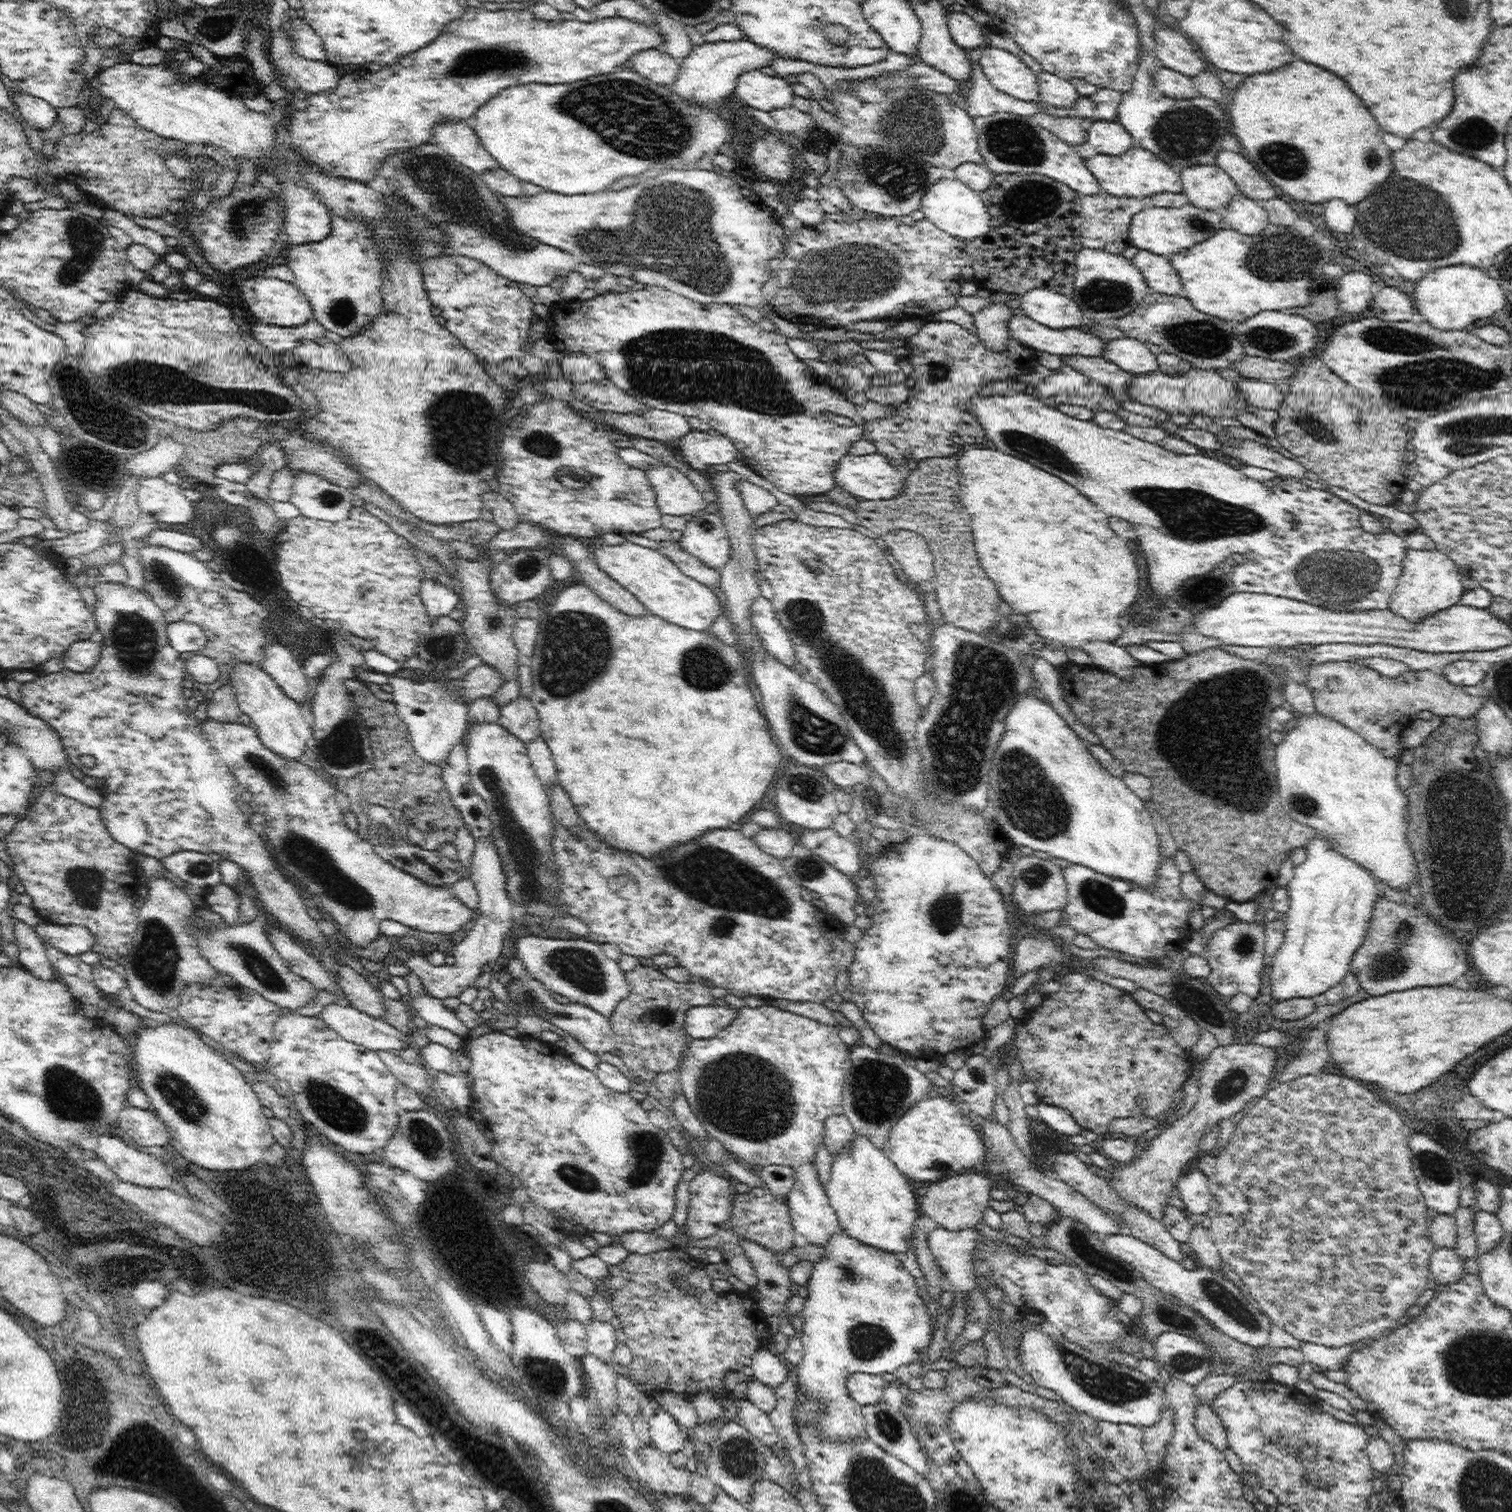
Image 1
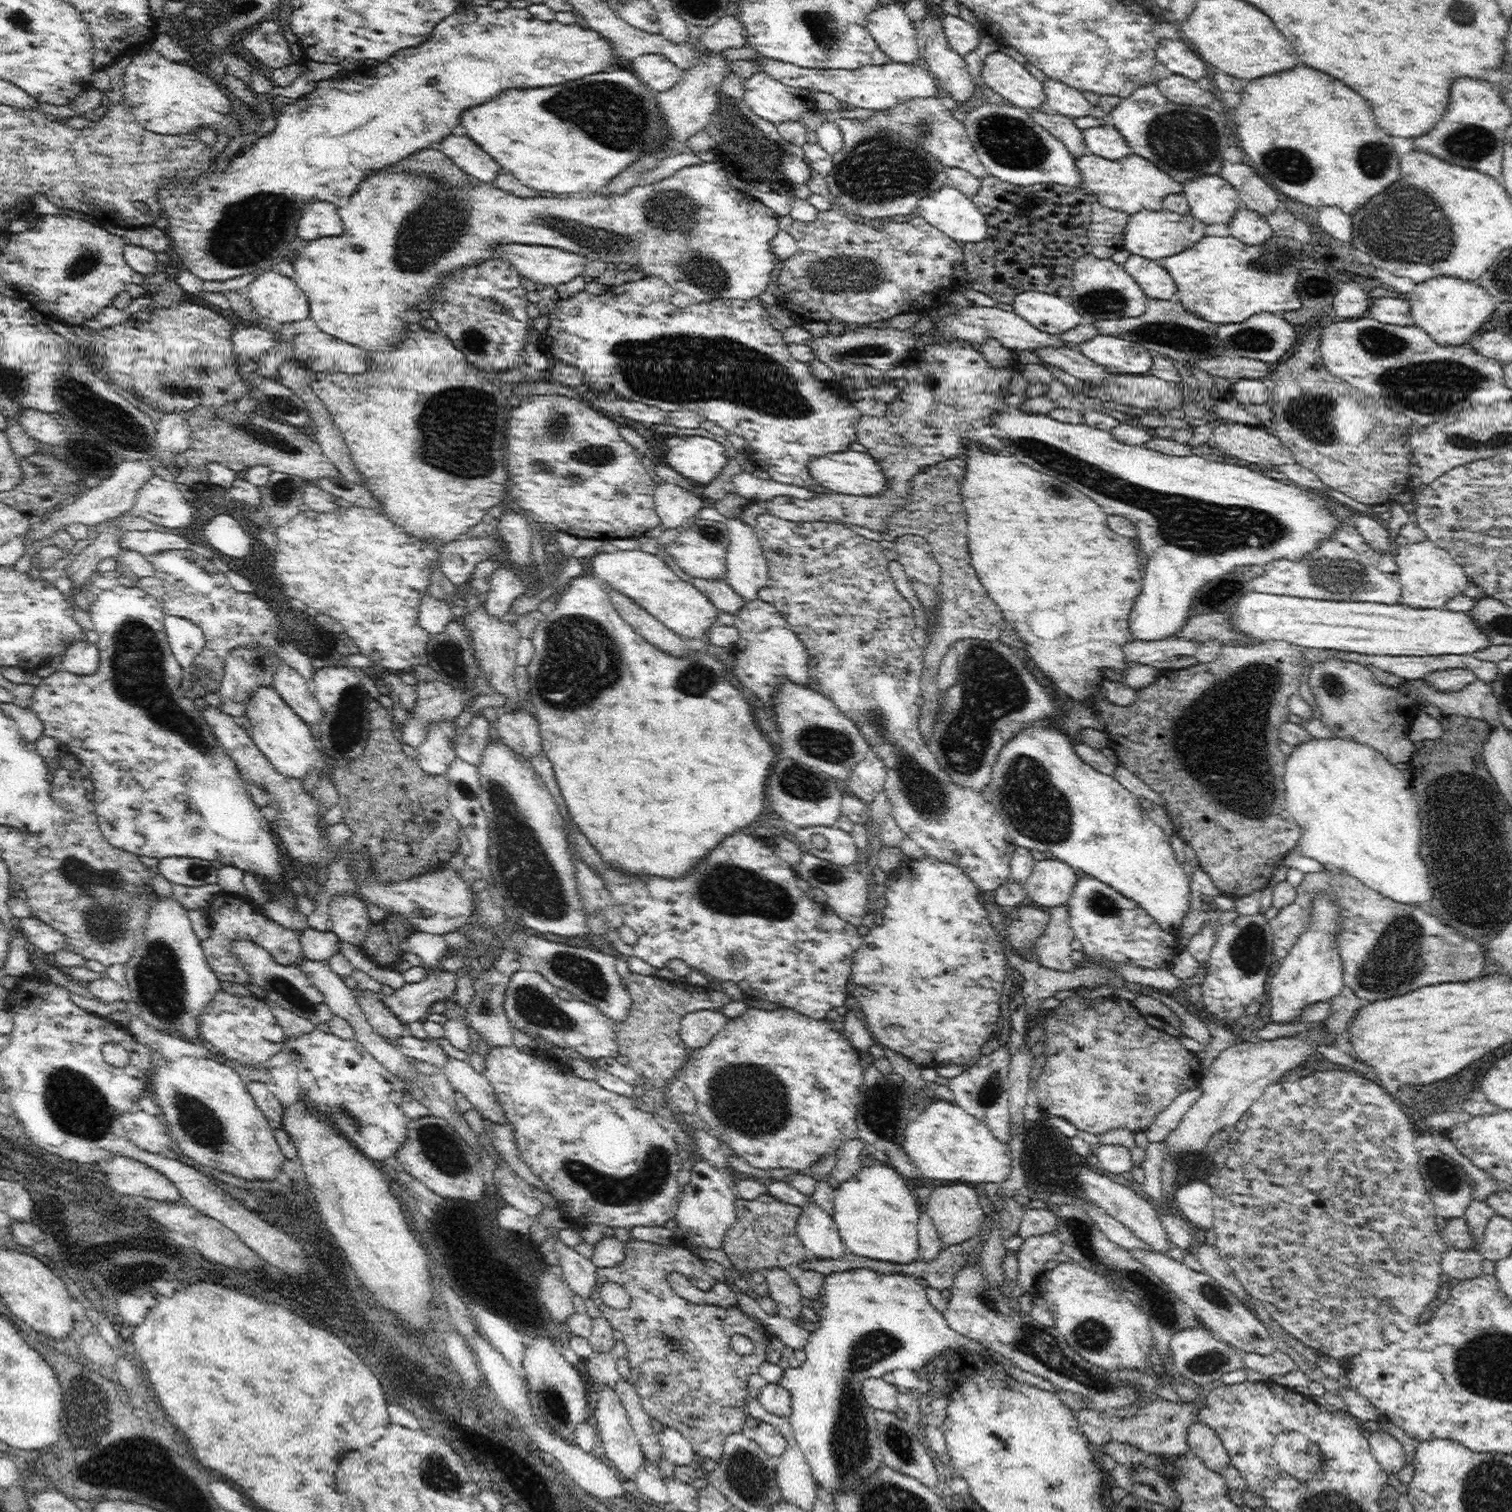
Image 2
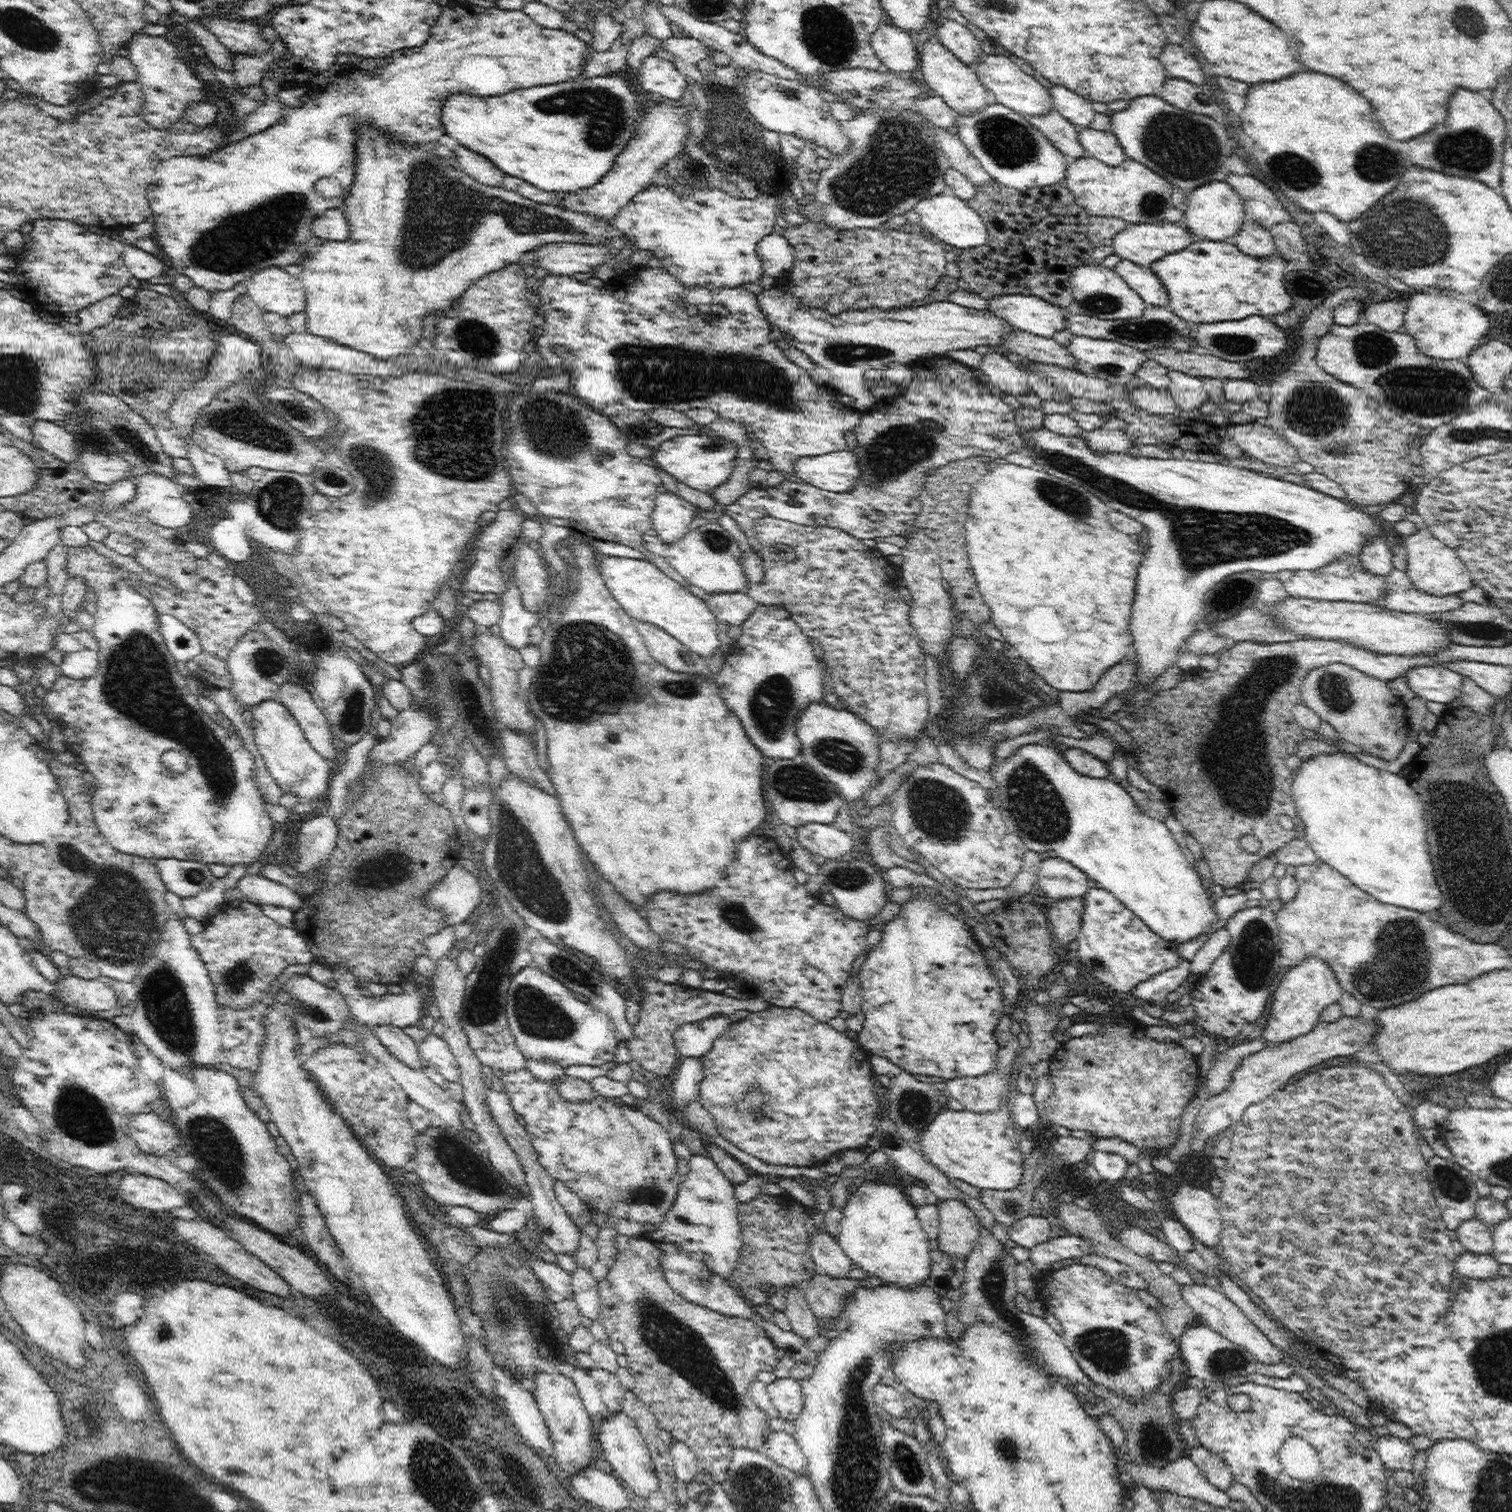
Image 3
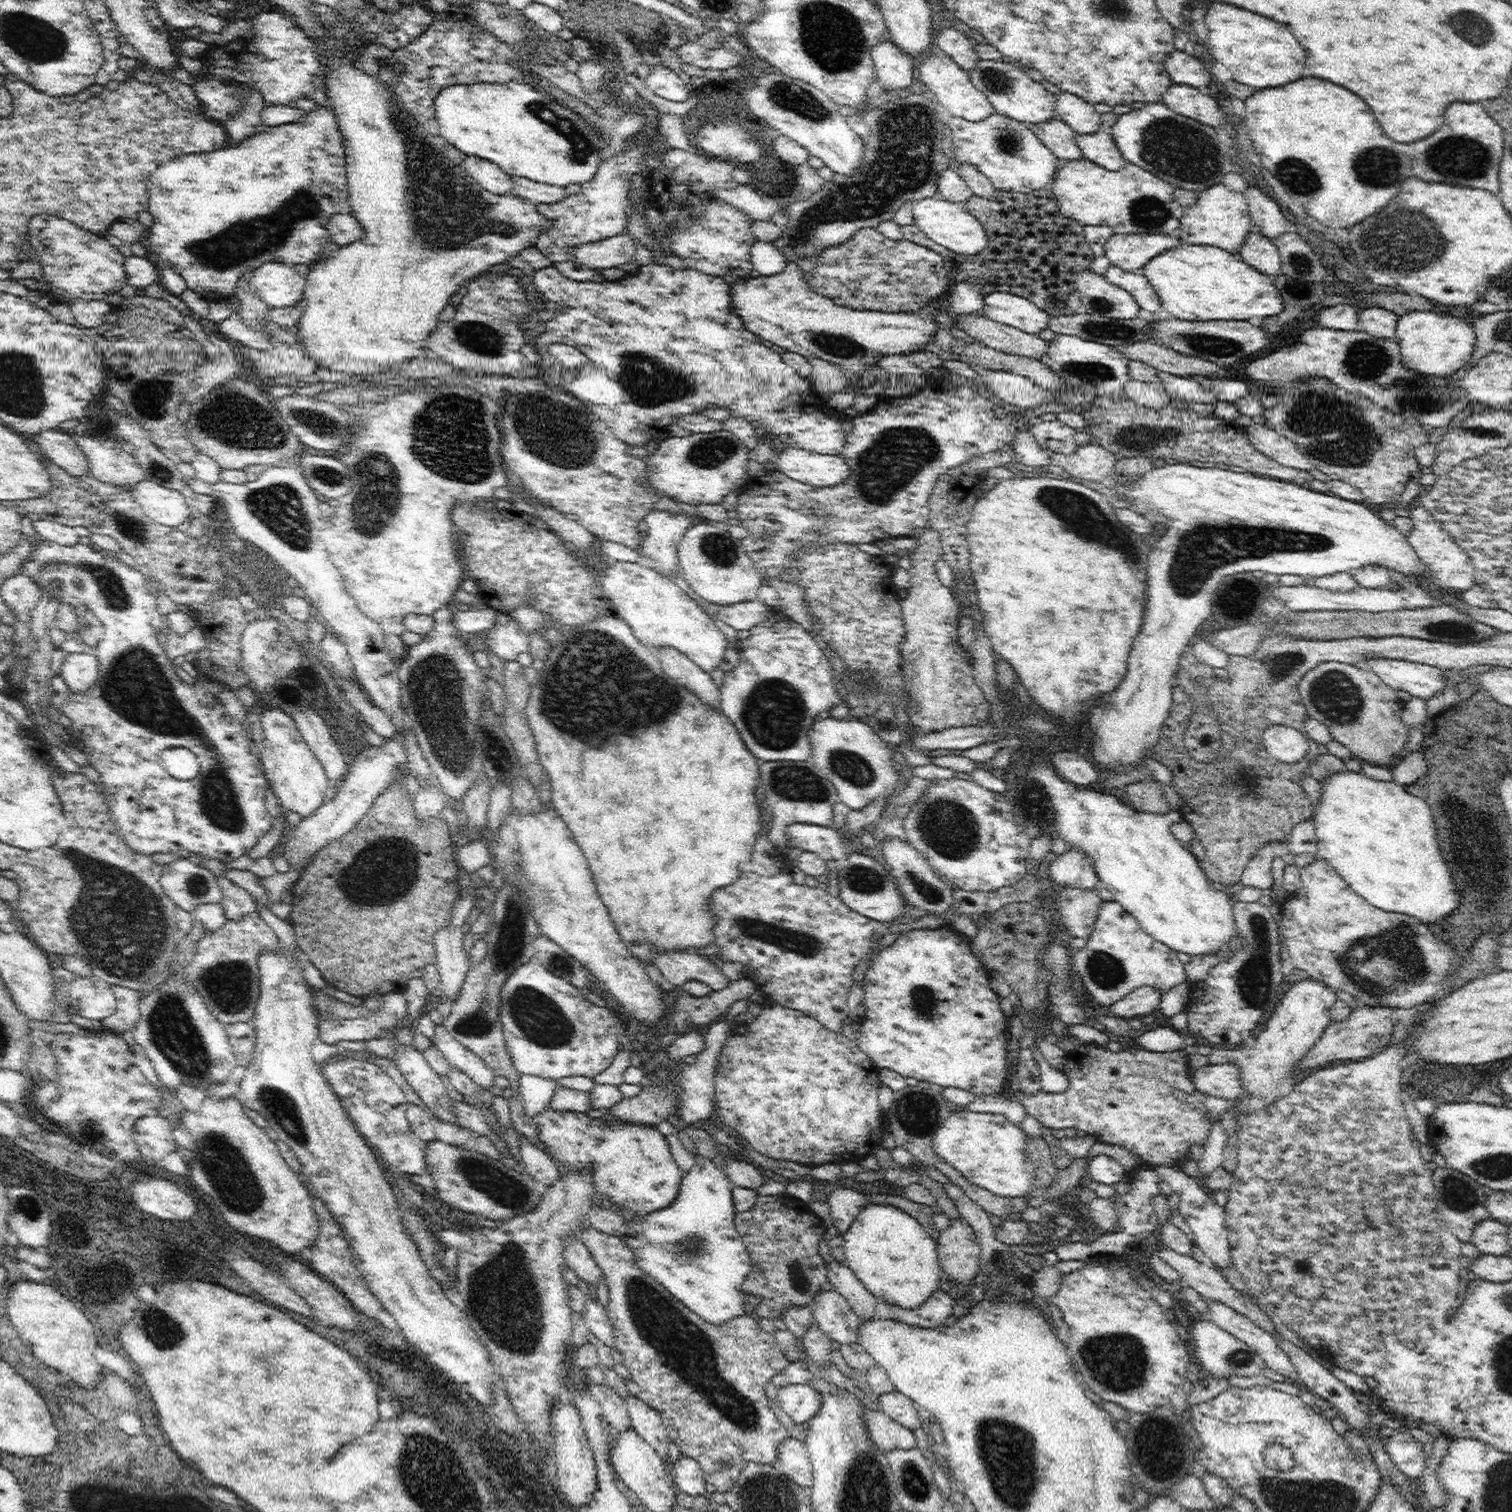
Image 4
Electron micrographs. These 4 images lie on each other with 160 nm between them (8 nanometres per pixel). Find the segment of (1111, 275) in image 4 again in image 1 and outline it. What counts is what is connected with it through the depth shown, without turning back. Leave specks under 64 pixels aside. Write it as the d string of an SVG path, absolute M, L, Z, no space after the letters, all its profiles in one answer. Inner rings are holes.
M1139 250L1131 260L1132 266L1138 268L1150 292L1165 295L1181 295L1182 288L1176 269L1168 257L1158 256L1148 251Z

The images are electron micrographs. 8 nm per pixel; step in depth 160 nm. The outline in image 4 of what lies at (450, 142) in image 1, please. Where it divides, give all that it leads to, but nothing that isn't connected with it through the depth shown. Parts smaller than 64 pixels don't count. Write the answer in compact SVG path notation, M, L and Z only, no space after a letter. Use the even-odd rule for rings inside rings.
M467 156L462 164L467 173L474 177L486 191L496 196L512 193L514 178L506 174L497 164L478 157Z

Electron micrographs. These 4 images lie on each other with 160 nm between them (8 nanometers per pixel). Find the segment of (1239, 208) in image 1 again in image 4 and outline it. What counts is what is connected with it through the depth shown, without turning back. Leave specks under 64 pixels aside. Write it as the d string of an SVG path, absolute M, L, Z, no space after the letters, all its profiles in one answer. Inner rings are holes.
M1254 230L1246 237L1238 257L1242 262L1269 278L1277 277L1280 274L1281 254L1277 246Z

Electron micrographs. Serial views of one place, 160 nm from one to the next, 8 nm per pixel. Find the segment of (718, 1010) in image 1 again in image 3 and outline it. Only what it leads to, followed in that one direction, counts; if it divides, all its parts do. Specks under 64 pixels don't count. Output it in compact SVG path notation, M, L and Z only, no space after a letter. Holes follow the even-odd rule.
M720 1015L706 1021L684 1025L673 1034L674 1045L679 1059L700 1060L714 1044L714 1041L732 1026L729 1017Z

